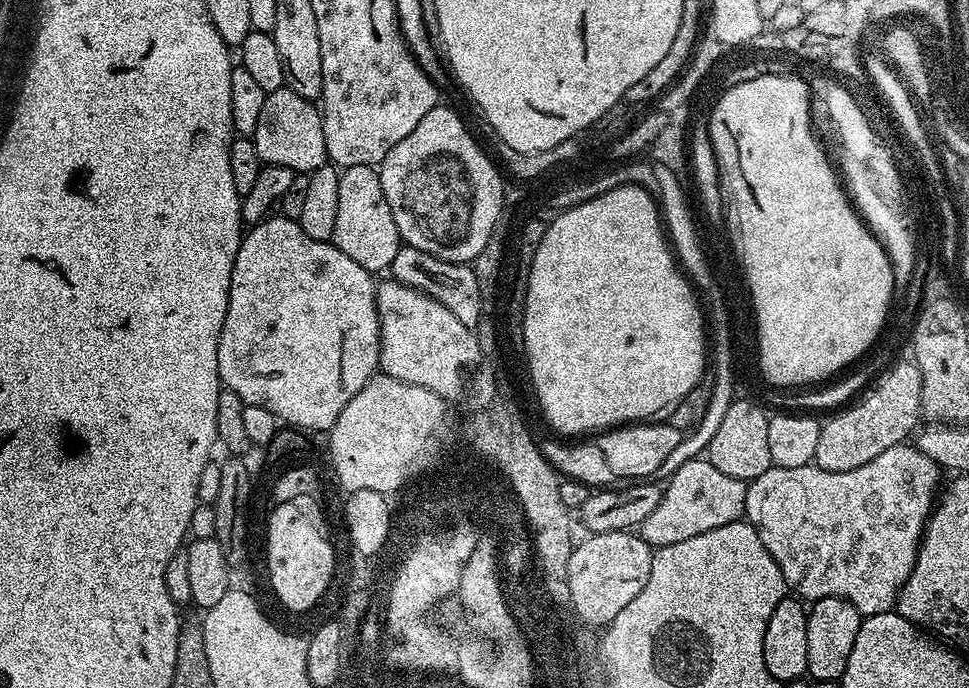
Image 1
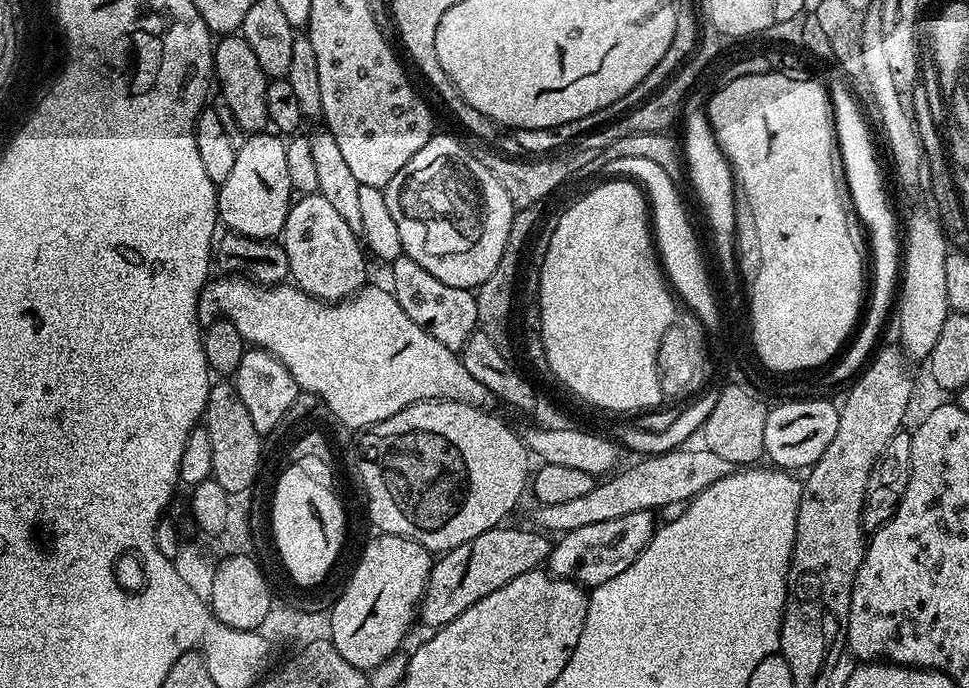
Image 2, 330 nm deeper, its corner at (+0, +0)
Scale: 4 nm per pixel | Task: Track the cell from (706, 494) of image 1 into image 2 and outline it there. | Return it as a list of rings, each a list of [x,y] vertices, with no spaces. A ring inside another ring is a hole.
[[[638,510],[638,514],[626,514],[610,522],[597,522],[563,533],[553,543],[552,553],[546,561],[547,567],[553,576],[559,576],[561,580],[574,580],[585,589],[602,586],[602,582],[610,582],[610,578],[622,574],[622,570],[626,570],[626,566],[630,566],[642,550],[646,550],[658,527],[658,520],[654,517],[652,512]]]

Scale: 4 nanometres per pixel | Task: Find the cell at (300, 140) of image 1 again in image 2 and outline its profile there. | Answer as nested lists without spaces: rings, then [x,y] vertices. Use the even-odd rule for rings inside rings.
[[[268,130],[245,135],[241,148],[236,150],[234,170],[230,170],[226,182],[218,186],[216,214],[219,223],[227,231],[237,232],[246,238],[271,240],[283,233],[286,214],[293,203],[285,141]]]

